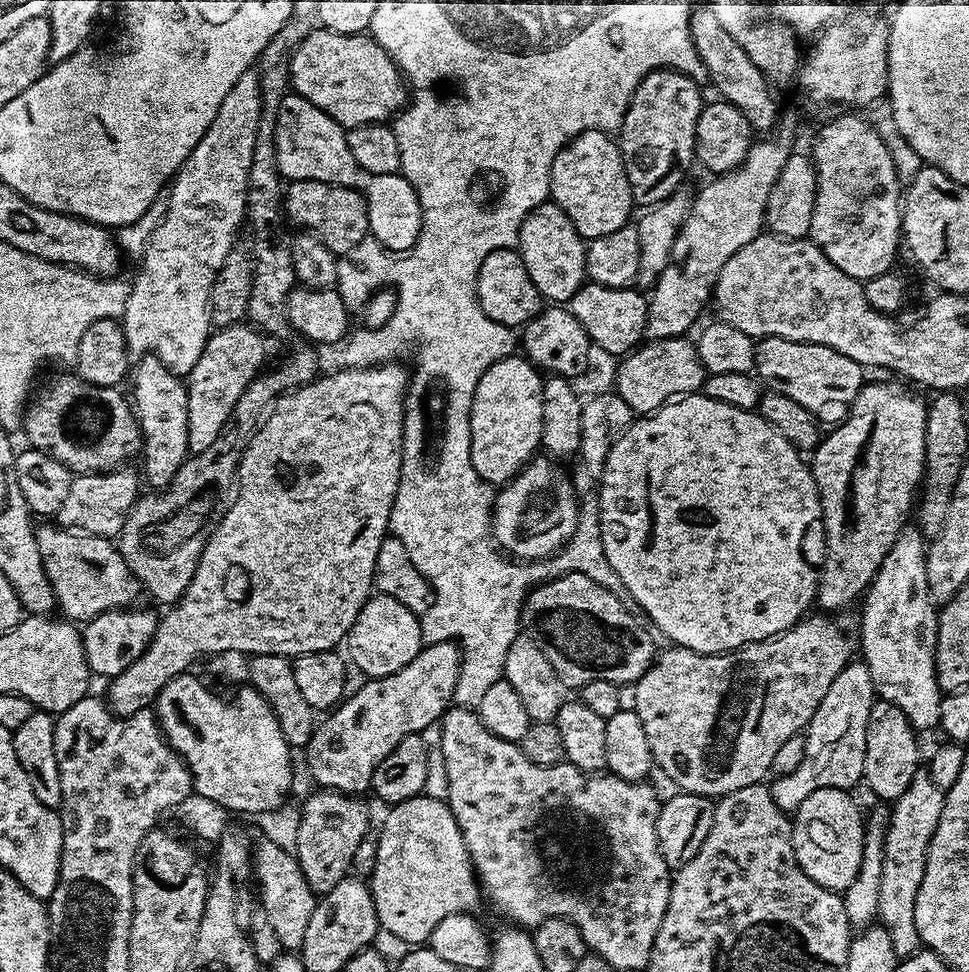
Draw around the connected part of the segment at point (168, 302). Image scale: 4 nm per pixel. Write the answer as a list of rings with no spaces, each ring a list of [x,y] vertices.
[[[249,70],[242,74],[242,78],[238,78],[238,82],[234,82],[230,94],[226,94],[222,106],[218,106],[218,114],[214,114],[210,130],[202,134],[198,146],[194,146],[194,150],[171,181],[164,219],[152,230],[152,237],[143,245],[144,261],[140,264],[136,281],[133,279],[130,284],[122,317],[129,353],[136,358],[157,356],[171,372],[181,378],[187,377],[194,370],[194,362],[202,358],[202,350],[213,331],[212,319],[208,313],[210,286],[214,286],[218,270],[222,270],[226,258],[237,243],[236,231],[240,224],[242,228],[246,220],[248,175],[250,162],[254,158],[254,142],[258,134],[261,110],[260,77],[255,71]]]

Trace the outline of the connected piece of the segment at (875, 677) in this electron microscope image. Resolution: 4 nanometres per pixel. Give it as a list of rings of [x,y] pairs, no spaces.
[[[906,526],[900,531],[898,538],[894,538],[890,554],[886,554],[878,574],[872,579],[872,585],[863,597],[864,613],[860,616],[860,636],[858,632],[858,648],[859,651],[860,648],[864,651],[862,660],[868,665],[877,697],[898,706],[916,730],[935,729],[939,725],[938,706],[942,695],[936,677],[936,643],[940,618],[938,605],[930,594],[930,582],[926,582],[927,561],[928,544],[923,534],[915,526]]]

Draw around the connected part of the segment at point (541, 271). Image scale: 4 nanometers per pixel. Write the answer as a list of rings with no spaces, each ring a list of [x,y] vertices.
[[[545,202],[540,204],[522,222],[518,251],[533,279],[534,286],[548,302],[568,302],[586,283],[584,274],[584,237],[574,230],[574,222],[570,222],[557,204]]]

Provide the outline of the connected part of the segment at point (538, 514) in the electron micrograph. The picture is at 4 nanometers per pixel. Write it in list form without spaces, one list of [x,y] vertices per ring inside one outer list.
[[[537,455],[495,493],[492,538],[509,557],[517,561],[535,562],[551,556],[574,534],[580,500],[571,478],[556,464],[559,463],[553,462],[547,455]]]

